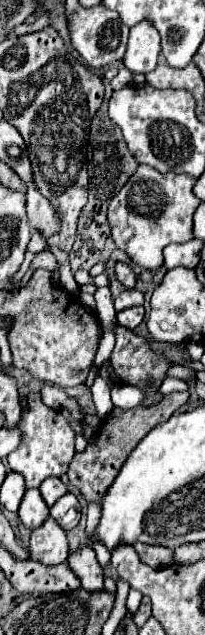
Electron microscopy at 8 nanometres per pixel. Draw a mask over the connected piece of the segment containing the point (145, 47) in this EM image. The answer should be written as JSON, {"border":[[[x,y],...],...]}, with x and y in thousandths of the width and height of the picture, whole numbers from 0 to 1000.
{"border":[[[688,35],[639,44],[620,82],[600,88],[600,101],[649,117],[717,117],[756,110],[776,98],[776,54],[727,41],[727,35]]]}

